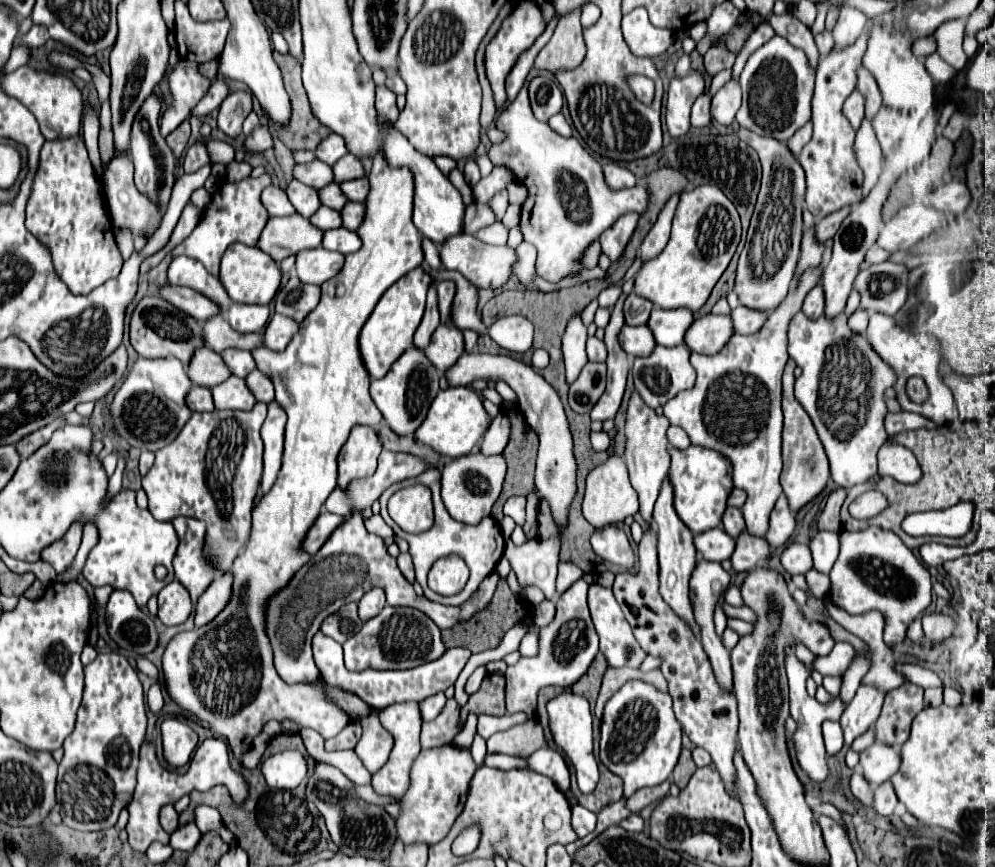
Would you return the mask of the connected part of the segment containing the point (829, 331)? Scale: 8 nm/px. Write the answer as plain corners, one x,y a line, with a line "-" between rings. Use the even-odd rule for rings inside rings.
798,312
788,328
788,354
790,358
802,368
802,376
796,378
794,384
794,396
802,404
802,408
808,412
808,416
814,422
814,428
824,444
824,450
830,460
830,472
832,480
842,488
852,488
854,484
866,482
870,476
878,472
878,450
886,442
886,388
894,386
894,370
874,354
874,348
870,346
866,334
856,334
846,324
846,316
840,314
838,318
818,318
810,320
806,314

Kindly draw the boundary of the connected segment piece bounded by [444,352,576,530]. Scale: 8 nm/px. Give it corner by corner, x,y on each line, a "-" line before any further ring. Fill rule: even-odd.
482,352
462,354
458,362
444,372
444,378
452,388
468,386
474,380
492,380
492,382
506,382
518,394
518,406
526,420
526,424
538,434
540,450
538,450
538,464
536,464
536,490
542,496
552,512
552,518
558,530
568,526
568,510
576,496
576,458
574,458
574,440
570,432
570,424
558,398
556,390
538,374
532,366
526,366
508,356
490,356

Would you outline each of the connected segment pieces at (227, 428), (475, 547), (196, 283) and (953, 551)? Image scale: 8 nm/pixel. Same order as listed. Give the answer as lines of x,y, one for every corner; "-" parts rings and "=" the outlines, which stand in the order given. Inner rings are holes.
258,402
254,406
254,410
250,412
240,412
240,410
226,410
222,414
218,414
218,410
214,412
194,412
192,418
186,422
186,426
182,428
182,432
178,434
178,438
156,452
156,462
154,466
148,470
146,476
142,476
142,488
146,490
148,494
148,510
150,514
158,520
158,522
172,522
172,518
178,518
178,516
186,516
186,518
196,518
196,520
202,520
206,522
206,544
204,544
204,558
212,564
212,568
216,570
216,576
218,574
226,574
226,570
232,568
232,562
234,558
244,550
248,538
250,538
250,528
252,528
252,506
254,506
254,498
256,498
256,492
258,492
258,486
260,486
260,474
262,474
262,438
260,438
260,426
266,418
266,404
264,402
=
438,468
426,470
424,474
420,474
420,476
416,476
416,478
408,478
408,480
402,480
402,482
398,482
398,484
392,484
392,486
386,488
386,490
382,492
382,496
380,496
380,514
382,514
384,522
394,530
394,534
396,534
398,538
404,538
404,540
410,544
410,556
412,556
412,560
414,560
416,580
418,580
420,586
424,588
424,596
430,598
432,602
438,602
438,604
460,606
460,604
464,604
464,602
474,594
474,590
478,590
480,582
496,568
496,564
498,564
500,558
504,556
504,536
502,536
502,530
500,530
500,526
498,526
498,522
496,522
494,518
482,518
482,522
480,522
478,526
466,526
466,524
454,522
454,518
450,518
448,510
446,510
444,504
442,504
438,486
440,486
440,470
438,470
-
416,484
428,486
430,492
432,492
432,502
434,502
434,526
432,526
430,530
418,534
418,536
416,536
416,534
402,532
400,526
390,518
388,508
386,508
386,502
388,502
388,498
390,498
394,492
398,492
398,490
402,490
402,488
406,488
406,486
416,486
-
450,554
456,554
456,556
460,556
460,558
466,562
466,566
470,568
470,578
468,578
466,588
464,588
460,594
456,594
456,596
440,596
440,594
436,594
436,592
432,592
432,590
428,588
428,584
426,584
426,574
428,574
428,570
432,568
432,564
436,562
436,558
444,558
444,556
450,556
=
188,256
174,258
168,268
168,284
188,286
188,288
202,292
204,296
208,296
222,308
222,314
226,314
226,310
230,306
230,298
226,294
224,286
220,284
220,280
214,278
212,274
208,274
206,268
194,258
188,258
=
930,542
930,544
922,544
920,546
920,556
922,556
926,566
942,566
948,560
960,558
962,556
962,548

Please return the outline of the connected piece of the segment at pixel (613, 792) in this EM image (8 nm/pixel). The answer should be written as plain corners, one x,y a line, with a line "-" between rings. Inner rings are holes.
602,772
600,782
598,782
598,786
594,790
594,802
586,800
586,796
582,798
582,794
576,794
576,796
580,796
582,804
592,808
592,812
600,812
602,808
606,808
606,806
610,806
610,804
614,804
614,802
618,802
622,798
622,784
620,784
620,778
616,778
614,774
610,774
610,772
604,774

